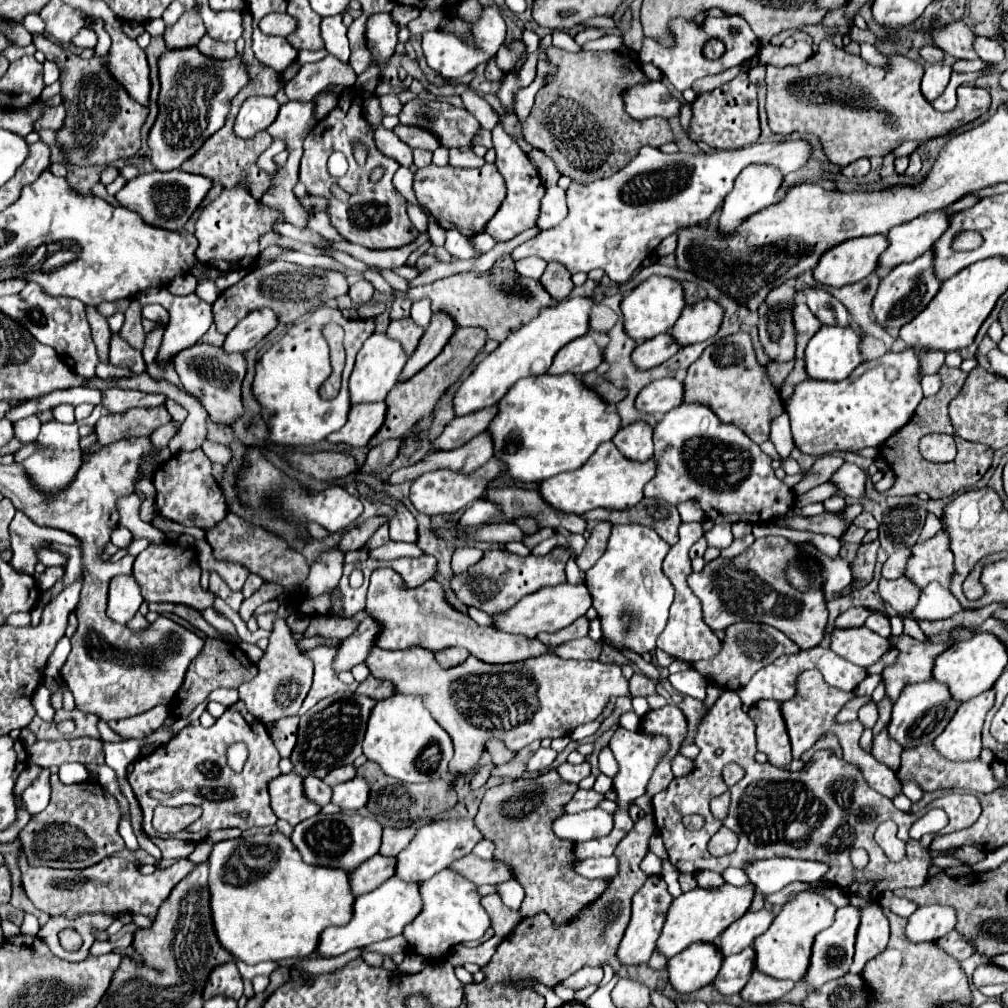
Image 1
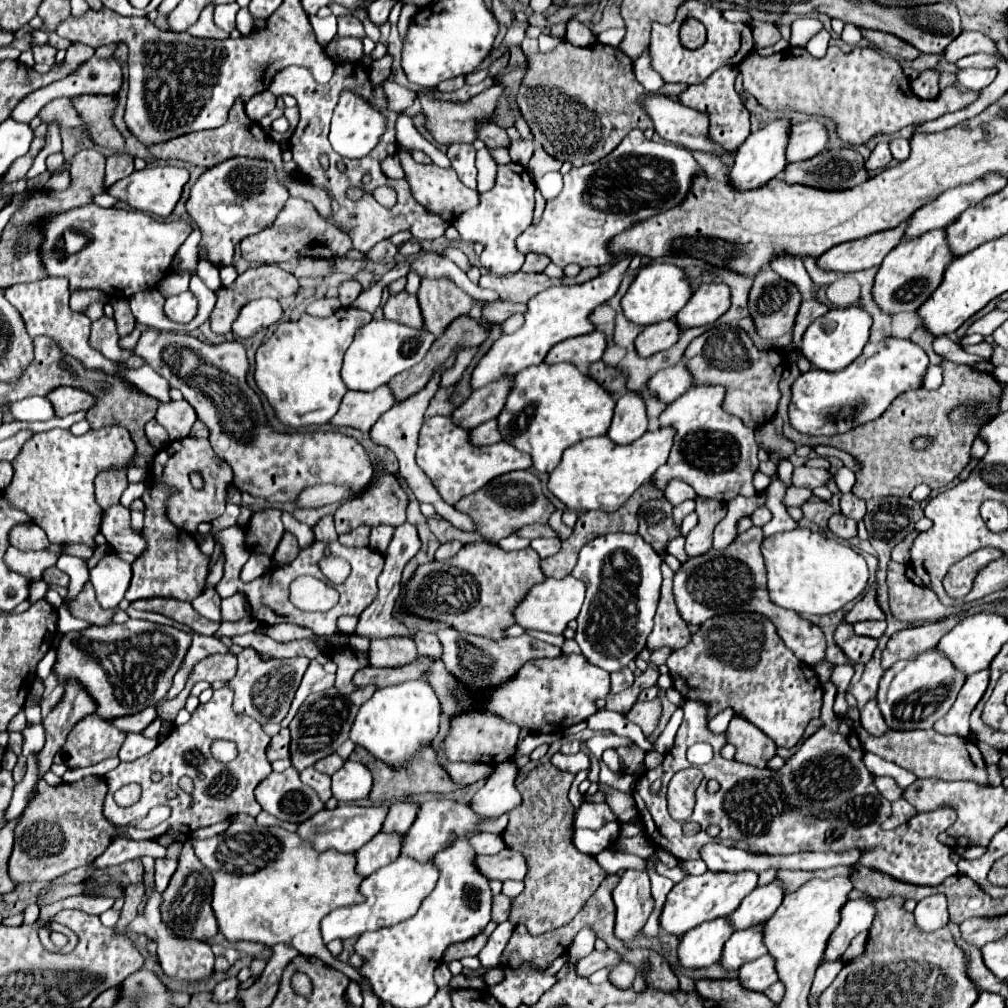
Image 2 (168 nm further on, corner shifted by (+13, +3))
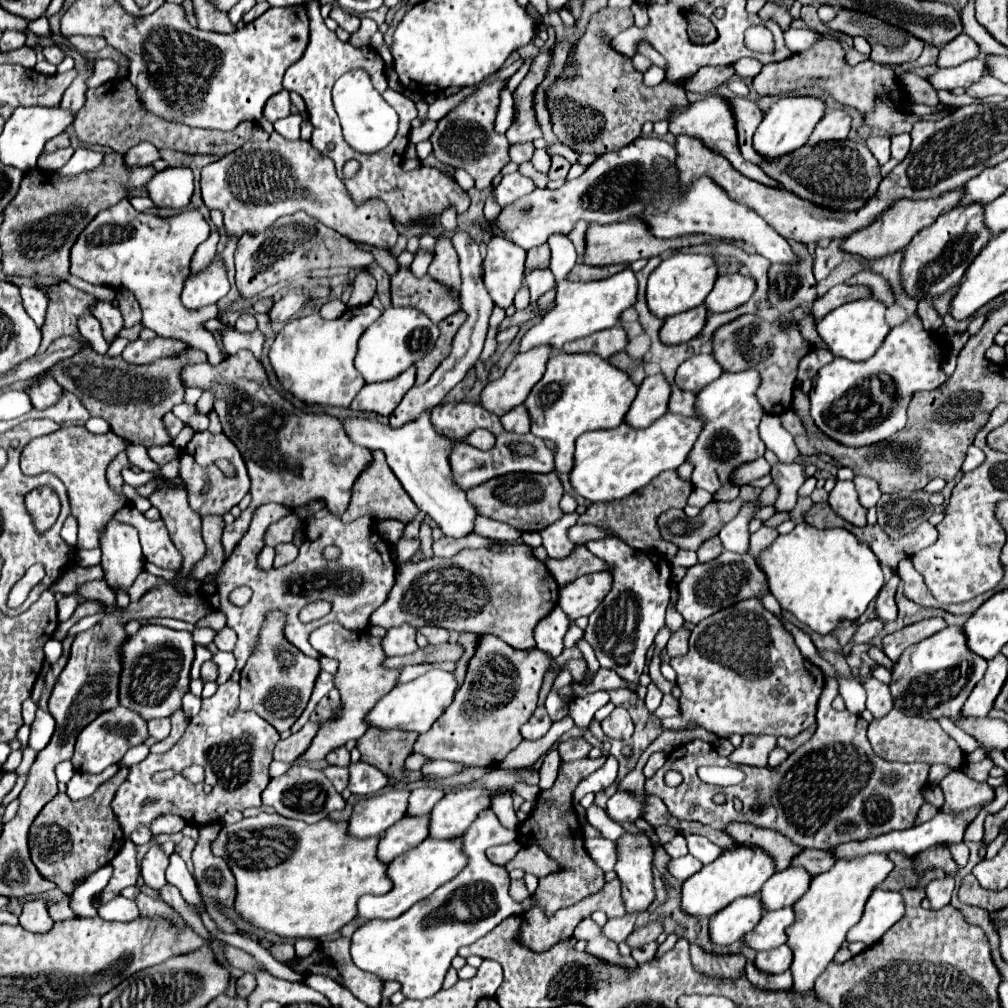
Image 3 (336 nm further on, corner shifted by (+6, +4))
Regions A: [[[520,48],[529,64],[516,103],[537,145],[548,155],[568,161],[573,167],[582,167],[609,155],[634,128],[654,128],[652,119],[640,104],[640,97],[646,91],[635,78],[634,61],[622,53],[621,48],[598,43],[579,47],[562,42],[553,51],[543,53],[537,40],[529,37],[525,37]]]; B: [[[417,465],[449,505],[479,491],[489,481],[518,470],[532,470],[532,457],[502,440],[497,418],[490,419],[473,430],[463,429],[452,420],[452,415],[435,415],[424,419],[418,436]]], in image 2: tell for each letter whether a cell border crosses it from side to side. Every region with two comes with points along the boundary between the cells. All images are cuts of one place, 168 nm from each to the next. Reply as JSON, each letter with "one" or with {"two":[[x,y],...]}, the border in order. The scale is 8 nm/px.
{"A":"one","B":{"two":[[470,430],[469,439],[474,444],[490,444],[502,440]]}}

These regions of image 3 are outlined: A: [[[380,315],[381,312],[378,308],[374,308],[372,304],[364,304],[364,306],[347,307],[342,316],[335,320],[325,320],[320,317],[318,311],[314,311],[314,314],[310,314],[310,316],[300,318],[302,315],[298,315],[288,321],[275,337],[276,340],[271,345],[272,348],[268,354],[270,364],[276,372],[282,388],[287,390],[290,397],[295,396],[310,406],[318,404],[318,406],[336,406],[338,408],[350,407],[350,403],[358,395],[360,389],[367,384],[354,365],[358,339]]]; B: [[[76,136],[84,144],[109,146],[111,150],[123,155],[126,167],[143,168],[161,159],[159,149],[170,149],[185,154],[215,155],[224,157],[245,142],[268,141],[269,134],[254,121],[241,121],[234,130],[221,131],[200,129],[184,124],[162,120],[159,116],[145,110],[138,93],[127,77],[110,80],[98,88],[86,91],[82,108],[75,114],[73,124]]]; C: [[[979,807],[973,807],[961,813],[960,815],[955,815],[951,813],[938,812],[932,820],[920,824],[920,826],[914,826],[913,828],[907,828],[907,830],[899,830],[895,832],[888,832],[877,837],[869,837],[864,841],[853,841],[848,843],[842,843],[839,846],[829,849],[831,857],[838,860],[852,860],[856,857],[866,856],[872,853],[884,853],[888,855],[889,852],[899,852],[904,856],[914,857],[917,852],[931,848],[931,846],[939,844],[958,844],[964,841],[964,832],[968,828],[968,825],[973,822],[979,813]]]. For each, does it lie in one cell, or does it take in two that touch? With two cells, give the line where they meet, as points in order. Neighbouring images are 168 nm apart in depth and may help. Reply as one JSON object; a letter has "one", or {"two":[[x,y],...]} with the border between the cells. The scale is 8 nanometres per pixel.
{"A":"one","B":{"two":[[158,149],[148,141],[140,141],[122,154]]},"C":"one"}

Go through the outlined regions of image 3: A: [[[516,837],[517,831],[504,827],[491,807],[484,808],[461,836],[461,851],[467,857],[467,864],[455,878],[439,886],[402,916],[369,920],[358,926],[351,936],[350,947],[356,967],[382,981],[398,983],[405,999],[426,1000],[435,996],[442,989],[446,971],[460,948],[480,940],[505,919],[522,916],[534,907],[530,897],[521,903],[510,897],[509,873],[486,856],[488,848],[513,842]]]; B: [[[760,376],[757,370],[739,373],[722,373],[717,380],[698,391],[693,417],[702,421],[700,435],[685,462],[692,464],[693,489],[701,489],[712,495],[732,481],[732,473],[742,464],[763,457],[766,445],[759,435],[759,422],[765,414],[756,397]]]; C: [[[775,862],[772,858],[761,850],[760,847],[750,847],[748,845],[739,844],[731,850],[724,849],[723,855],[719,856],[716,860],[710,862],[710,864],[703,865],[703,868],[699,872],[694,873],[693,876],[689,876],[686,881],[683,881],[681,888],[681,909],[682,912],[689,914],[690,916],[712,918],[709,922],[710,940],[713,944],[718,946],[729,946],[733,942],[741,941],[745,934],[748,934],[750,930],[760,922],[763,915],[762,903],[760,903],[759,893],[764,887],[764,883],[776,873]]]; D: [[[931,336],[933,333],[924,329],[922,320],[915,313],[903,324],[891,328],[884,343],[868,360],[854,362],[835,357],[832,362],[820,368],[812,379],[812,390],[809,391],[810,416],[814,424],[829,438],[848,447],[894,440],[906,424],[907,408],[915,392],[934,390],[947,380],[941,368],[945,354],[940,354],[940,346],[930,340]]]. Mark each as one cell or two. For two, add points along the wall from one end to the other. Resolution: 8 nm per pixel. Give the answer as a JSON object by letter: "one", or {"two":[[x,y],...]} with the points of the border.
{"A":"one","B":"one","C":{"two":[[757,896],[750,895],[734,899],[710,916]]},"D":"one"}

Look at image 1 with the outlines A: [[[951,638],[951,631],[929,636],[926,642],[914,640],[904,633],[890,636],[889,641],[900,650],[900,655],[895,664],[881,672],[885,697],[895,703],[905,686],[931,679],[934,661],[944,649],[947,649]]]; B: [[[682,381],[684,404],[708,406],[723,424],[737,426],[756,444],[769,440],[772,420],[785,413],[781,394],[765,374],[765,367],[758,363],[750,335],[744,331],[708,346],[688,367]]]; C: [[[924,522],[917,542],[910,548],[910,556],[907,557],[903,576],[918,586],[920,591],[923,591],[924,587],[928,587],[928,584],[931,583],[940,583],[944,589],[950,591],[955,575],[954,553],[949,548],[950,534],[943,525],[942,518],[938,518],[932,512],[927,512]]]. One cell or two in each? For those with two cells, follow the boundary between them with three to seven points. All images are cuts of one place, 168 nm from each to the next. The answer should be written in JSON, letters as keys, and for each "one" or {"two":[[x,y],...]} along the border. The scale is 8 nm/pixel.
{"A":"one","B":"one","C":{"two":[[942,524],[941,528],[930,537],[916,543]]}}

